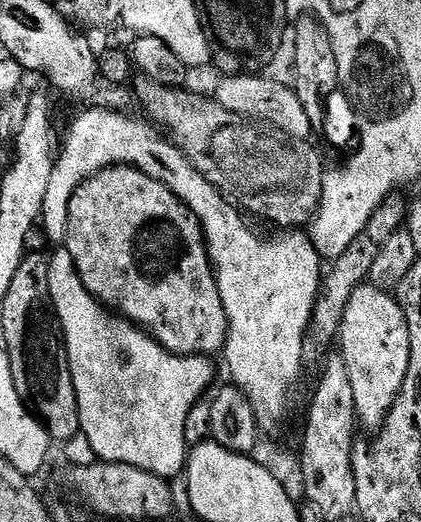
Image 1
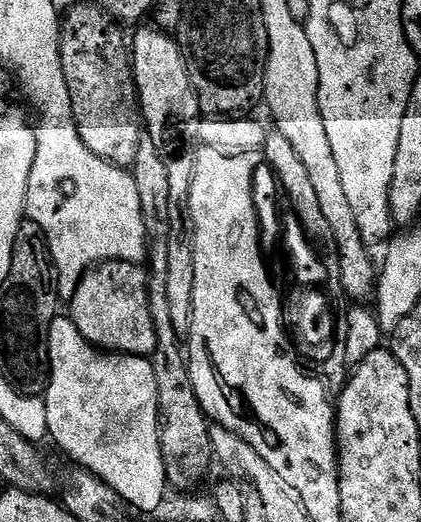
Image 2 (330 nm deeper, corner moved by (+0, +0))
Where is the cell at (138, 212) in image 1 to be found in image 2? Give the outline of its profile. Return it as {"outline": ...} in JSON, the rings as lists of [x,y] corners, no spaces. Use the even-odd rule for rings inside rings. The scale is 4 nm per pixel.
{"outline":[[[106,260],[84,273],[78,282],[78,290],[70,301],[70,319],[78,326],[78,334],[86,338],[94,347],[105,352],[114,352],[125,356],[151,357],[156,351],[158,333],[156,317],[152,314],[152,298],[150,295],[150,277],[140,264],[131,264],[125,260]]]}

